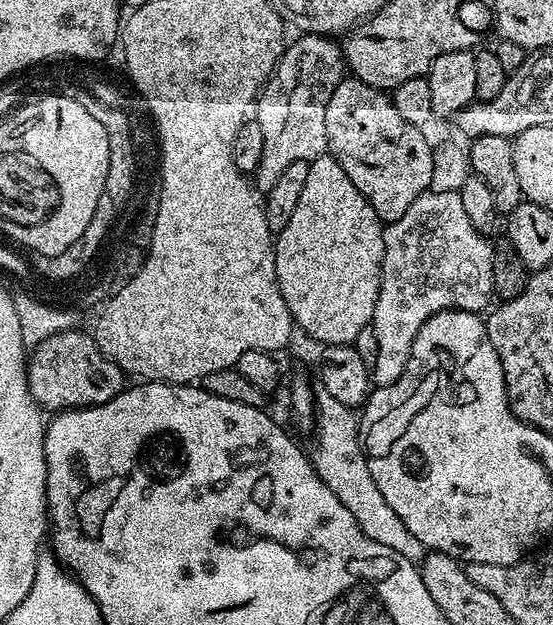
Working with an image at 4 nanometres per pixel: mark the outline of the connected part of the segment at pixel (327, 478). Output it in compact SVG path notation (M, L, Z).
M319 389L314 396L312 426L318 429L314 434L314 454L312 450L314 471L324 484L328 484L328 488L332 488L332 492L336 492L336 500L340 500L340 504L344 504L344 508L348 508L348 512L352 512L352 516L356 516L356 524L360 524L364 536L384 544L384 548L392 548L392 552L400 552L400 556L404 556L404 560L415 564L421 563L424 557L424 547L420 544L420 540L416 540L416 536L412 536L412 532L408 532L408 528L404 528L404 520L400 520L400 516L396 516L396 512L392 512L388 500L384 500L380 488L376 488L376 480L372 480L372 472L368 472L366 451L362 448L360 437L360 418L355 407L340 404L340 400L335 400L328 391Z

